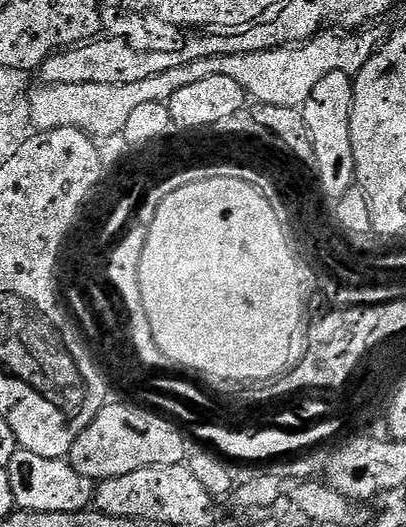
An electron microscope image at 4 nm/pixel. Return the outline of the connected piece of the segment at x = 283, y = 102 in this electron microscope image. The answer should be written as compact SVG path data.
M324 32L306 43L292 45L285 49L257 51L249 55L221 55L213 59L193 59L193 63L173 67L173 71L161 71L161 75L152 75L149 79L141 79L141 83L121 83L117 87L109 87L109 83L40 84L35 87L35 101L31 101L31 113L35 113L35 125L43 125L43 133L57 131L61 127L78 129L80 125L83 125L80 131L88 133L92 139L100 139L99 137L118 138L122 134L127 120L133 116L133 111L138 111L145 103L166 103L171 100L173 95L177 95L177 91L181 91L181 87L190 87L192 83L197 83L201 79L210 79L212 75L226 75L228 79L241 83L241 87L252 102L261 105L273 103L273 107L298 109L309 99L313 87L317 87L317 83L321 83L321 79L325 79L325 75L329 75L333 71L357 74L375 54L377 41L371 37L359 37L363 35L334 37L331 33L334 32Z

